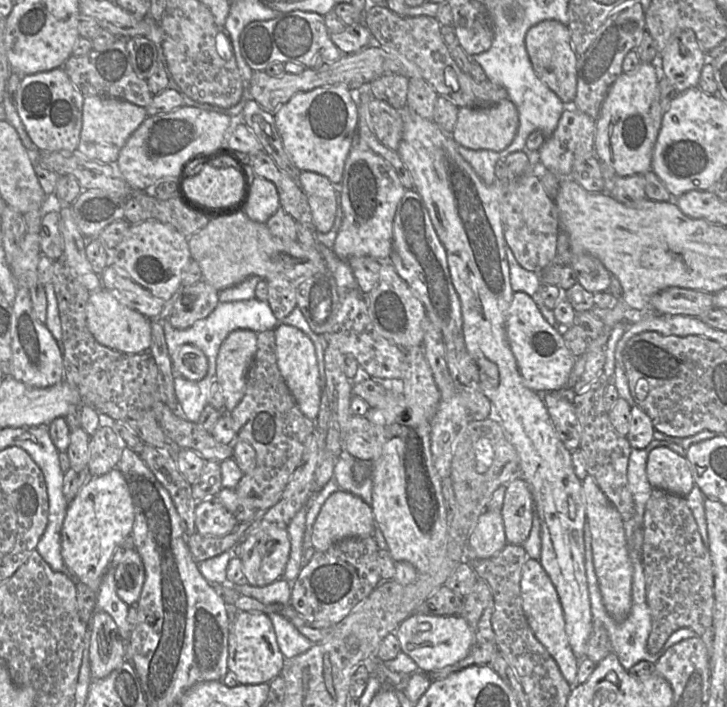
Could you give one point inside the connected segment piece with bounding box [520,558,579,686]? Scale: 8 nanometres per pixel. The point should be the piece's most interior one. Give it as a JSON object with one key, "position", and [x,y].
{"position":[540,602]}

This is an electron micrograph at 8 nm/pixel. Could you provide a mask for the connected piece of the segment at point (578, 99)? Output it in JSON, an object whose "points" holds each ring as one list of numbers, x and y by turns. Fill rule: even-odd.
{"points":[[639,1,618,6,609,14,589,48,578,56,577,87,573,100,577,110,596,120,610,86,623,73,624,57,629,51,636,49,644,31,646,31,645,12]]}

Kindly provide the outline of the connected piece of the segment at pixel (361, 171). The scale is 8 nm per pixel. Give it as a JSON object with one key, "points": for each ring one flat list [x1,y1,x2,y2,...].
{"points":[[357,139,346,159,340,183,342,223,332,247,337,257,344,261,355,256,389,261,394,216,405,191,393,166]]}

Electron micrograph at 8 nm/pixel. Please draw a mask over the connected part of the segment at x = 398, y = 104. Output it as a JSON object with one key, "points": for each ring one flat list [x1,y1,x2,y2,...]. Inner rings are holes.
{"points":[[385,74,373,80,365,89,378,100,385,101,396,110,407,106,409,79,400,74]]}

